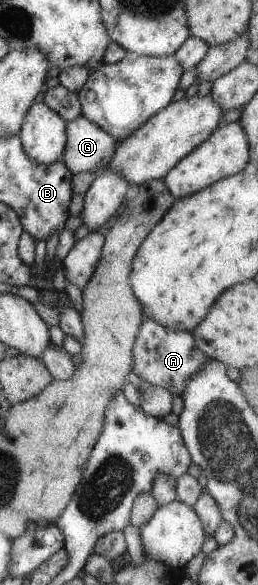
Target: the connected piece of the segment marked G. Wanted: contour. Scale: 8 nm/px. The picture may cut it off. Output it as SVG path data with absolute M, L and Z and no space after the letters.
M81 114L67 123L67 143L61 160L73 175L97 175L114 156L116 142L109 132Z

